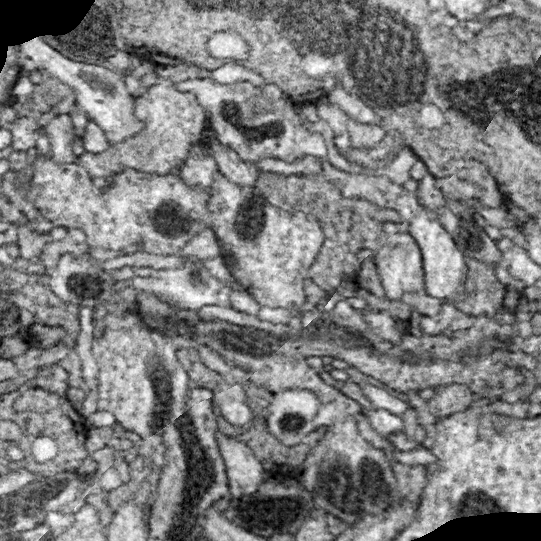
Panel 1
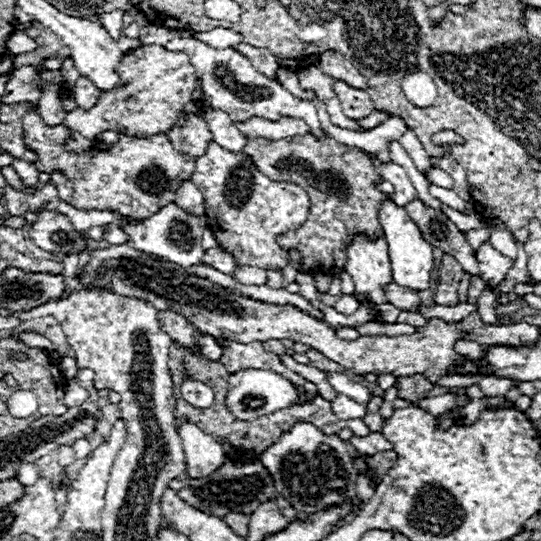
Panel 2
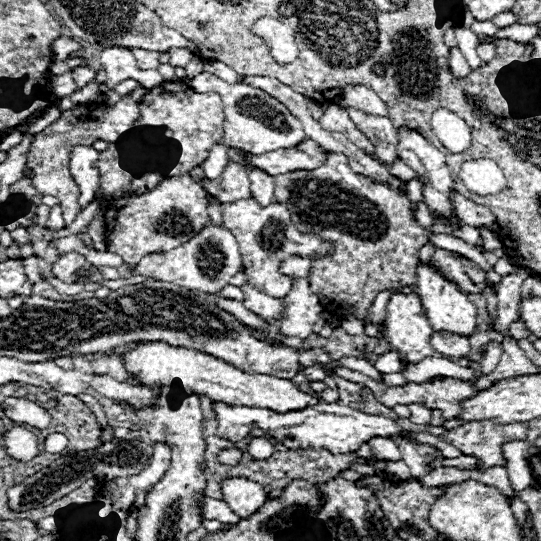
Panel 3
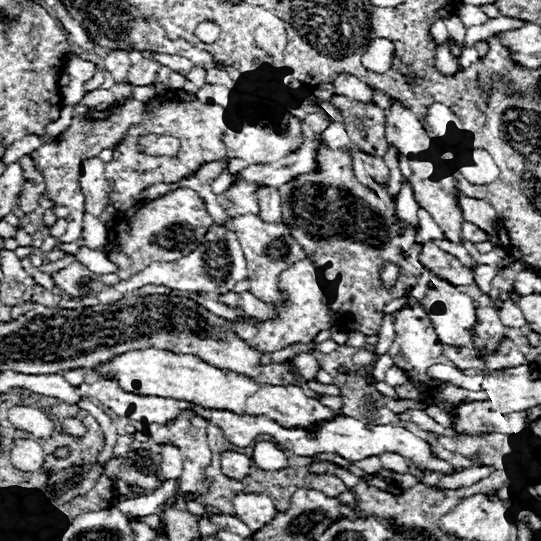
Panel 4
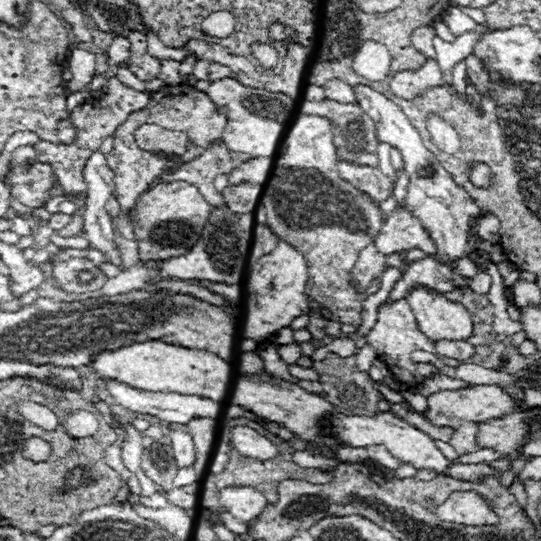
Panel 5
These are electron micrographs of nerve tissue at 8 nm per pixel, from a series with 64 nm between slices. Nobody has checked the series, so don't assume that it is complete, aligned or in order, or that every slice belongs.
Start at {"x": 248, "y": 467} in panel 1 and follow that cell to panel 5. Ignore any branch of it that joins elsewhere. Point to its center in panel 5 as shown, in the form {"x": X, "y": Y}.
{"x": 245, "y": 504}

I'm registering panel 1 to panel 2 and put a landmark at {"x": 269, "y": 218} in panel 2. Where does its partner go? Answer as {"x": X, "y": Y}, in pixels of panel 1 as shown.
{"x": 282, "y": 254}

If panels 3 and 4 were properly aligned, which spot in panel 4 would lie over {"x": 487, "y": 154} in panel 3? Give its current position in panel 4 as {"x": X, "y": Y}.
{"x": 481, "y": 145}

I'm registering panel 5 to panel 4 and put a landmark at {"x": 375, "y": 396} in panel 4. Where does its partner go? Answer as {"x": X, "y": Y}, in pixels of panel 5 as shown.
{"x": 359, "y": 385}

